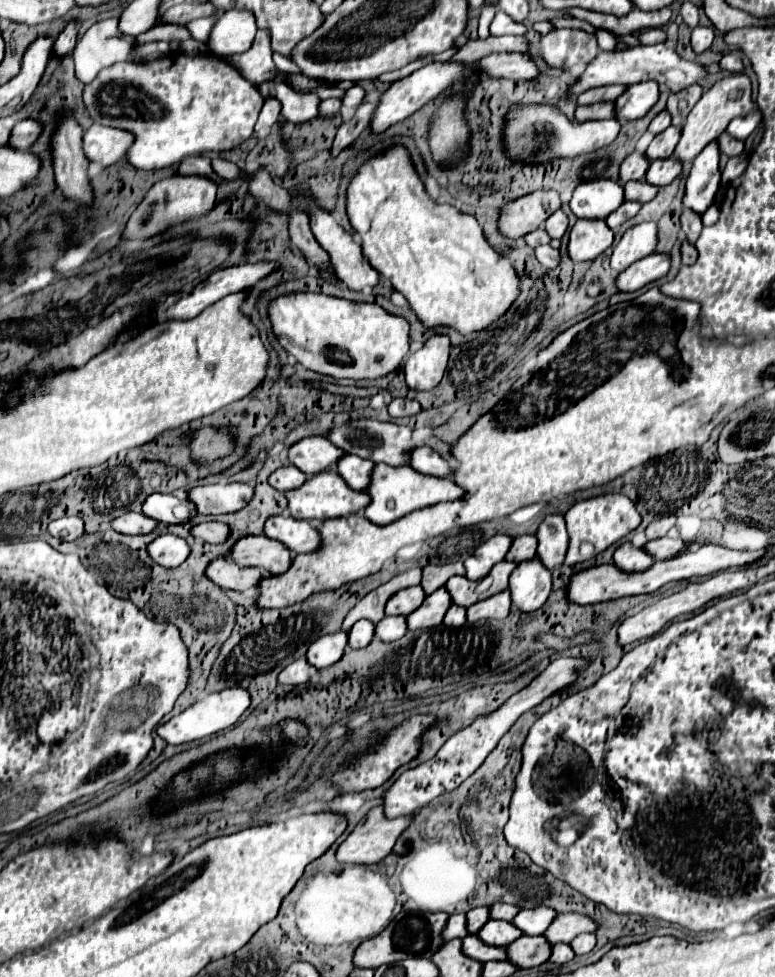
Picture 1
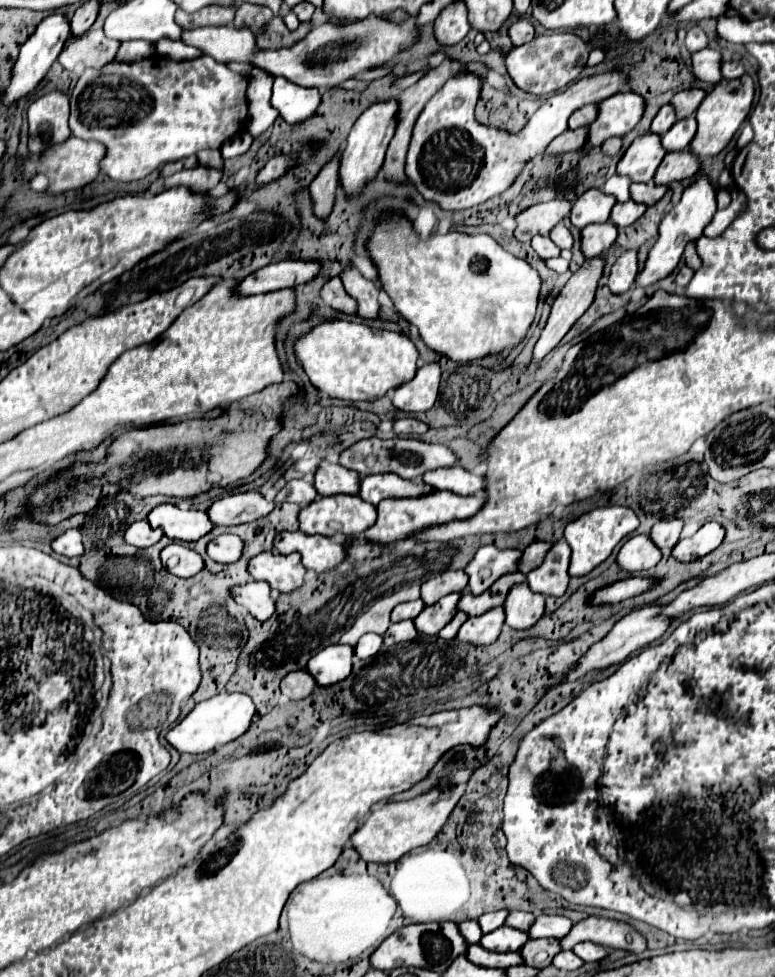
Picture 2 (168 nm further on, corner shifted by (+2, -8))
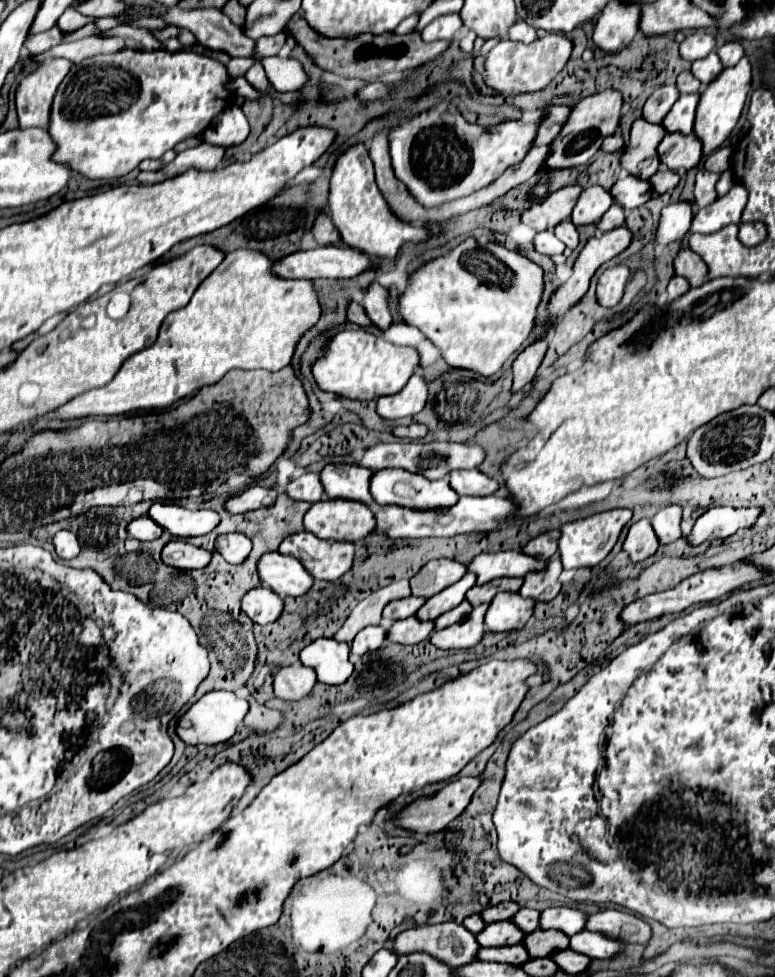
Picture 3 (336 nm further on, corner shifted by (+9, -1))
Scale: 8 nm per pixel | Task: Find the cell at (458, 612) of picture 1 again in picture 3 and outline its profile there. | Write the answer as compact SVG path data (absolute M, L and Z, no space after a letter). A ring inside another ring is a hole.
M463 600L457 608L453 608L453 610L449 610L449 612L443 612L437 620L435 620L435 630L441 630L441 628L447 628L447 626L451 626L451 624L457 624L457 622L461 622L461 620L465 620L469 614L471 614L471 604L467 602L467 600Z

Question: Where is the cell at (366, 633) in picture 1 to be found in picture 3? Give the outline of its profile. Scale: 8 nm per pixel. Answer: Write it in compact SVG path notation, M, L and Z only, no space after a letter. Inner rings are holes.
M367 626L355 636L355 640L351 644L351 652L357 656L363 656L367 652L375 652L383 646L385 636L387 636L387 630L383 626Z

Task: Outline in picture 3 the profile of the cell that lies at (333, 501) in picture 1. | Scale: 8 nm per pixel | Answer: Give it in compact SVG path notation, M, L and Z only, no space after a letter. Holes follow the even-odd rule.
M353 500L317 502L305 514L305 530L321 540L361 542L375 530L375 514Z

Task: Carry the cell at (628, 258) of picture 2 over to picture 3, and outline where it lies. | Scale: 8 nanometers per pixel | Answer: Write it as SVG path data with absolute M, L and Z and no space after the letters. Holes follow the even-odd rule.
M619 264L619 266L607 268L601 274L599 284L597 284L597 302L601 302L601 306L605 306L605 308L617 306L623 298L623 290L625 290L629 276L631 276L631 272L627 266Z

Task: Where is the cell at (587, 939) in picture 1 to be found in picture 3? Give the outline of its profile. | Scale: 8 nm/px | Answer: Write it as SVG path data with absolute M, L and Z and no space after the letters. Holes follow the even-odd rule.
M583 930L575 936L571 936L571 948L589 958L601 958L601 960L615 958L623 952L621 940L609 938L601 932L589 932L589 930Z

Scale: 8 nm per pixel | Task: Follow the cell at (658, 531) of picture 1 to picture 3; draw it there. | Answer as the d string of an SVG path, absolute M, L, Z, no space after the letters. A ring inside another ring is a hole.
M667 506L651 518L653 530L661 544L671 544L681 538L681 506Z

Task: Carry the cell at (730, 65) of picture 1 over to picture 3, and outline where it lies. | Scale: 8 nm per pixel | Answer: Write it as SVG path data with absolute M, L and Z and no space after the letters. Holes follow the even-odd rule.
M727 42L721 48L717 48L717 54L719 54L723 66L735 66L743 56L743 48L739 42Z

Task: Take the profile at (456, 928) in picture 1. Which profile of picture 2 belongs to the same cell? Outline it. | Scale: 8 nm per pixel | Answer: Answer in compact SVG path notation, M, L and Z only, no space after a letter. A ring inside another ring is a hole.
M464 921L458 925L460 929L460 935L466 937L466 941L472 945L472 943L478 943L480 937L482 937L482 931L480 931L480 925L476 921Z

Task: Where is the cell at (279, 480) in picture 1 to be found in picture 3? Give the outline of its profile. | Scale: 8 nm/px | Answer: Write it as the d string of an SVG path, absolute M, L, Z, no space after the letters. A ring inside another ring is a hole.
M305 472L301 474L299 478L293 478L285 492L293 498L293 500L305 500L305 502L319 502L325 488L321 486L321 478L319 474L311 474L311 472Z

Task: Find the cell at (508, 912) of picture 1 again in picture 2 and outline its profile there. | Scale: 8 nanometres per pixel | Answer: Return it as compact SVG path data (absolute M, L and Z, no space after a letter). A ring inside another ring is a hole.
M510 911L508 917L506 917L506 925L514 927L514 929L520 929L520 931L528 931L532 921L534 921L534 915L524 913L524 911Z

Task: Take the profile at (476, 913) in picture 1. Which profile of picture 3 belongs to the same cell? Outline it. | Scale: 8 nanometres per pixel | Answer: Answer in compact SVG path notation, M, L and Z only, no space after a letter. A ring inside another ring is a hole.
M501 902L495 906L489 906L481 912L481 918L489 924L489 922L497 922L497 920L511 920L515 912L519 912L519 904L517 902Z

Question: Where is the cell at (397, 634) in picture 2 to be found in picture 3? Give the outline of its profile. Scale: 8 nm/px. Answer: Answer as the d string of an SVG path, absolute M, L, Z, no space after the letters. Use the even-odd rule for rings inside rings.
M415 616L413 618L405 618L405 620L397 620L393 622L391 630L389 630L389 640L391 642L399 642L399 644L419 644L421 640L427 640L431 630L435 628L435 622L421 622Z

